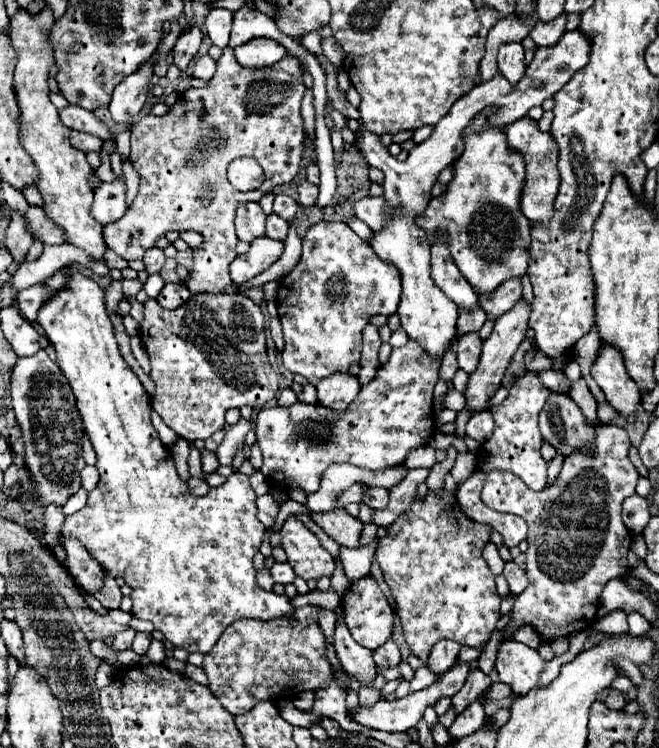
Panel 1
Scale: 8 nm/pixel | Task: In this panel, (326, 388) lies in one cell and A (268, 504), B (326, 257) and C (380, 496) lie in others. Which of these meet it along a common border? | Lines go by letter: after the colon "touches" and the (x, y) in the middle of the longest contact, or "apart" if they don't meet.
A: apart
B: touches (329, 375)
C: apart

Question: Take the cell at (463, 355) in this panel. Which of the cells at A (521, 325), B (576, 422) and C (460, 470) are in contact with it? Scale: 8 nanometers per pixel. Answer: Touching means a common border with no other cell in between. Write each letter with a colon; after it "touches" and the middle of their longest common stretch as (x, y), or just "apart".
A: touches (479, 359)
B: apart
C: apart

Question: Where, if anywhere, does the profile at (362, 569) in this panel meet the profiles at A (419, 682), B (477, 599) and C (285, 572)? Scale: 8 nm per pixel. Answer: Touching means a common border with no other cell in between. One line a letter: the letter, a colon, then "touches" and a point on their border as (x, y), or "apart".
A: apart
B: touches (376, 547)
C: apart

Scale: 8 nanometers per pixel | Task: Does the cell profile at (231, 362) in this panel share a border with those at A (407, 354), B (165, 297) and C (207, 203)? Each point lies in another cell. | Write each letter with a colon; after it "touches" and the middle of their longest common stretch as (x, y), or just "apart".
A: touches (267, 405)
B: touches (174, 308)
C: touches (212, 292)

